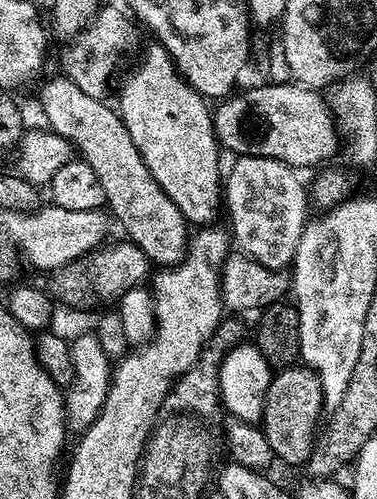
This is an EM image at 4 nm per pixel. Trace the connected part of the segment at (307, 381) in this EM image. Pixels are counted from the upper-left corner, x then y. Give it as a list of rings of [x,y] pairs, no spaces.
[[[295,363],[277,370],[271,376],[260,428],[279,462],[282,460],[286,465],[305,466],[316,444],[314,428],[318,425],[318,416],[321,413],[324,413],[322,388],[311,369],[301,363]]]

